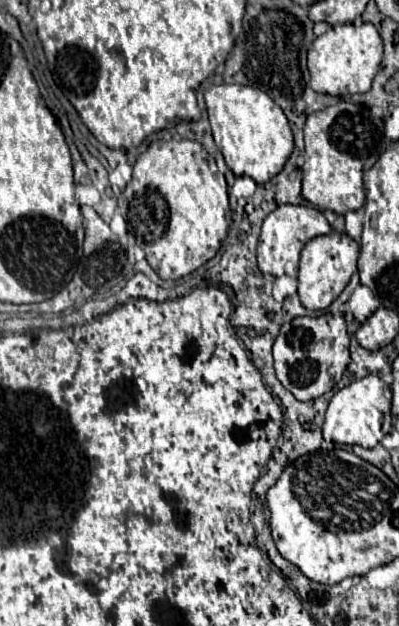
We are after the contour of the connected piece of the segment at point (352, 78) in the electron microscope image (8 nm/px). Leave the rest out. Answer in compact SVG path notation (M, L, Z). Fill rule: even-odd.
M334 25L324 35L316 37L308 51L308 71L310 85L318 93L326 95L346 95L346 93L366 93L372 79L378 73L382 61L382 39L374 25Z

